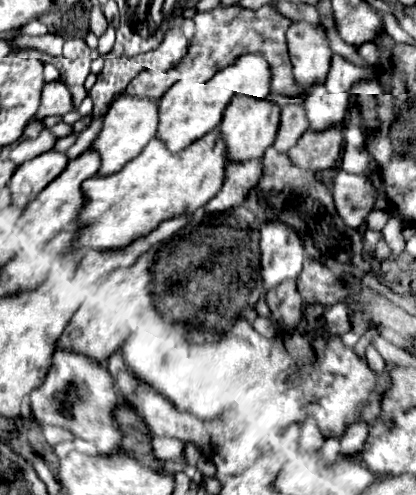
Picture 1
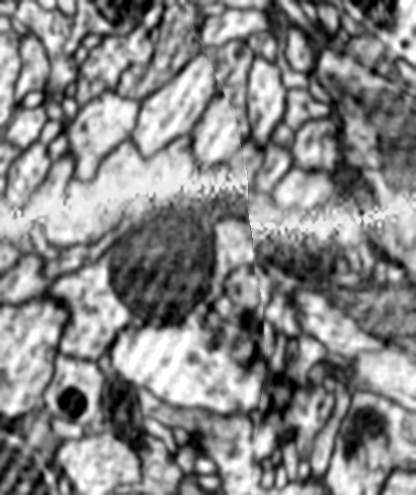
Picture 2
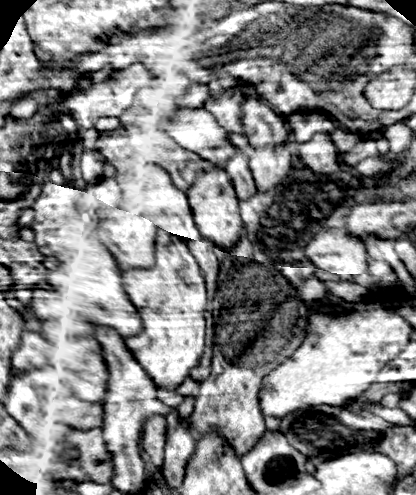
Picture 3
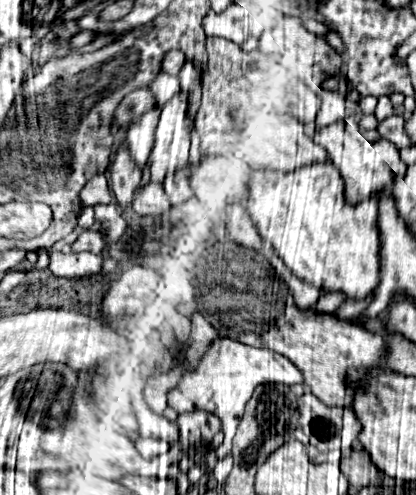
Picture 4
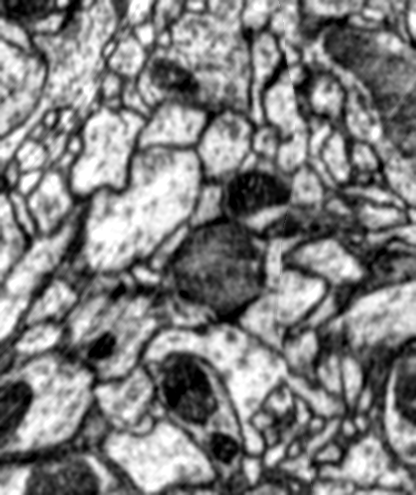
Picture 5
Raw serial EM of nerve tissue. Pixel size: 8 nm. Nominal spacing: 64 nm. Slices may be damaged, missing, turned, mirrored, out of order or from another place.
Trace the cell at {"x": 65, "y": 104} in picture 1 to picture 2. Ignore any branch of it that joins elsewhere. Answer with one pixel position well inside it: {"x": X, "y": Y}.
{"x": 34, "y": 67}

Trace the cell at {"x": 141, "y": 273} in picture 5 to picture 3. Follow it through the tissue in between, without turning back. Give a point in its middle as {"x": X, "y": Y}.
{"x": 188, "y": 387}

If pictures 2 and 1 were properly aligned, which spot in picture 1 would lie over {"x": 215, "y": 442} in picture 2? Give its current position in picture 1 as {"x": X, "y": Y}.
{"x": 223, "y": 444}

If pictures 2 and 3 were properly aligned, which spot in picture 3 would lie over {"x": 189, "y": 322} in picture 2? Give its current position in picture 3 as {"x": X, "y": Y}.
{"x": 319, "y": 324}

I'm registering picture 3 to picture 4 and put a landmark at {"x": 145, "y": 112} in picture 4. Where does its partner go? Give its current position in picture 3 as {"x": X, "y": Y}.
{"x": 220, "y": 104}

